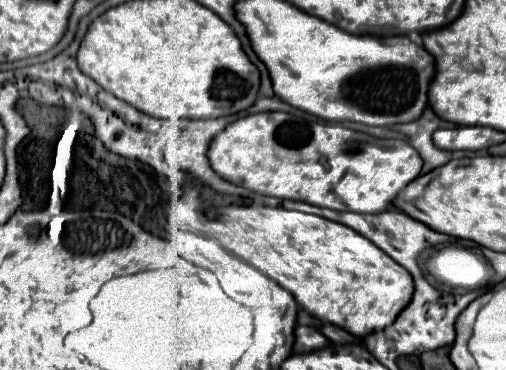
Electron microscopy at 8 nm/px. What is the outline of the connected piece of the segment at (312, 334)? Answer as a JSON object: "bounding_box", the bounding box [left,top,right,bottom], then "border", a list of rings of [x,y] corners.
{"bounding_box":[293,326,329,354],"border":[[[295,326],[295,344],[293,344],[295,354],[311,352],[323,346],[329,346],[329,340],[325,340],[325,336],[319,330],[311,326]]]}

